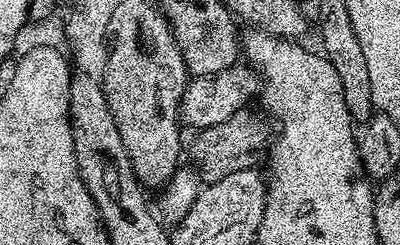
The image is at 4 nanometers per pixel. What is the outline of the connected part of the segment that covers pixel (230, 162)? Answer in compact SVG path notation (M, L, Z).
M246 108L235 112L235 116L223 120L221 124L203 128L192 135L193 143L190 146L188 143L187 158L193 161L192 169L202 183L218 182L223 180L223 176L231 176L231 172L254 169L257 161L266 157L271 145L270 119L261 114L256 114L253 108Z

